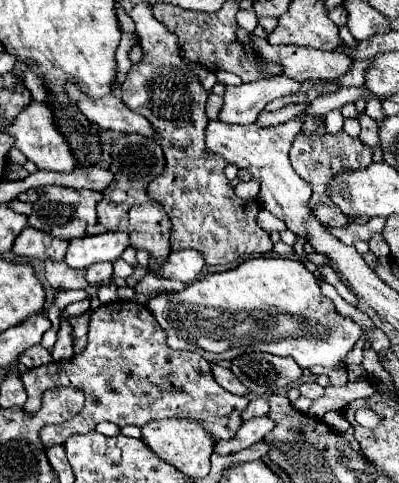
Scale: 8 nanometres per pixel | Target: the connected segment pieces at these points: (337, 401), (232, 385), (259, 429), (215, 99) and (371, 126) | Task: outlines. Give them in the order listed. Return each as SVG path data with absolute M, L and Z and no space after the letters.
M369 380L347 382L345 386L329 386L329 388L325 388L325 394L321 398L313 400L313 404L305 412L305 416L321 420L323 414L329 410L343 410L347 404L351 404L357 398L373 396L373 390L377 390L377 386Z
M213 364L213 376L227 392L237 394L237 396L247 396L249 394L249 390L235 378L235 374L229 368L221 368L221 366Z
M267 416L245 420L235 438L231 438L231 440L227 440L227 442L225 442L225 440L223 440L223 442L217 442L215 452L217 452L217 454L231 454L231 452L249 448L249 446L261 442L261 440L265 438L265 434L271 432L273 428L275 428L275 422L269 420Z
M209 94L207 106L205 106L205 112L207 112L207 118L209 118L209 120L217 120L217 116L219 116L219 112L221 112L221 104L223 104L221 96Z
M359 114L357 120L359 120L359 124L361 124L359 140L361 140L363 144L369 144L371 148L379 146L379 134L377 134L377 132L379 132L379 126L377 126L377 122L371 120L367 114Z

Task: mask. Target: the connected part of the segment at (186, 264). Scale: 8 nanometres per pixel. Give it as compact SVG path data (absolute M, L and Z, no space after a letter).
M193 250L171 252L169 258L157 266L157 276L189 284L201 274L203 266L205 266L205 260L201 252L193 252Z

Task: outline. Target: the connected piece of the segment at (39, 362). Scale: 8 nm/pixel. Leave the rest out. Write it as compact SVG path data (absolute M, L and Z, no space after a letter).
M37 344L37 346L21 352L21 356L19 356L17 360L19 360L19 364L23 364L25 368L37 368L37 366L45 366L45 364L51 362L53 358L51 358L49 350L45 350L41 344Z

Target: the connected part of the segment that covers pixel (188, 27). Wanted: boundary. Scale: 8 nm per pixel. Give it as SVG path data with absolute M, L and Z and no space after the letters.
M229 2L223 4L223 8L219 12L185 12L181 8L173 8L169 4L155 4L153 6L153 16L179 38L179 48L181 48L181 56L185 56L187 62L197 62L201 66L205 66L211 72L219 72L219 70L227 70L237 74L243 82L255 82L259 78L263 78L265 74L269 76L277 76L283 74L283 68L275 62L269 62L261 56L257 56L257 62L249 62L249 58L245 56L245 48L241 46L241 42L237 40L237 22L235 22L235 14L239 10L237 2Z

